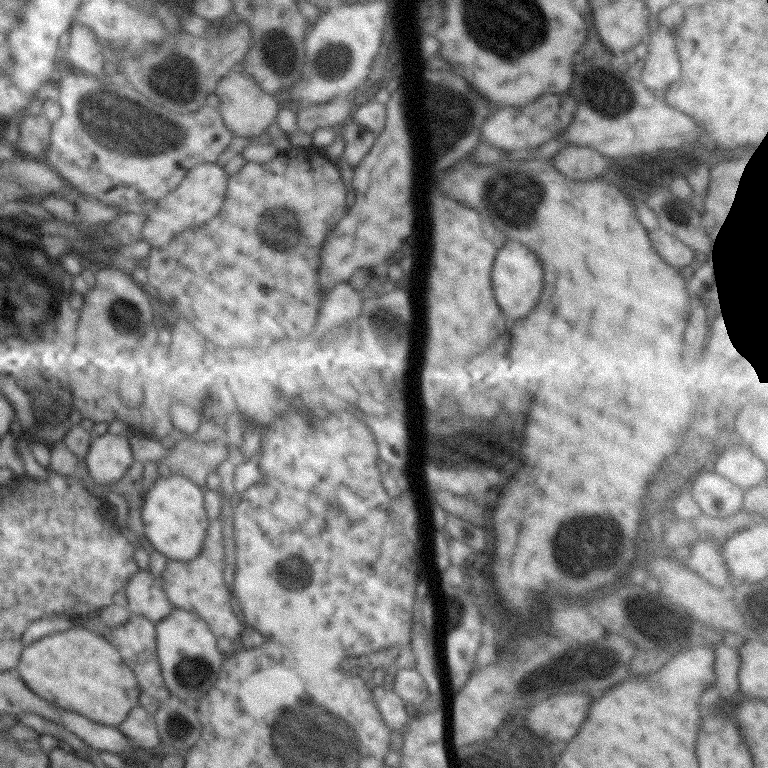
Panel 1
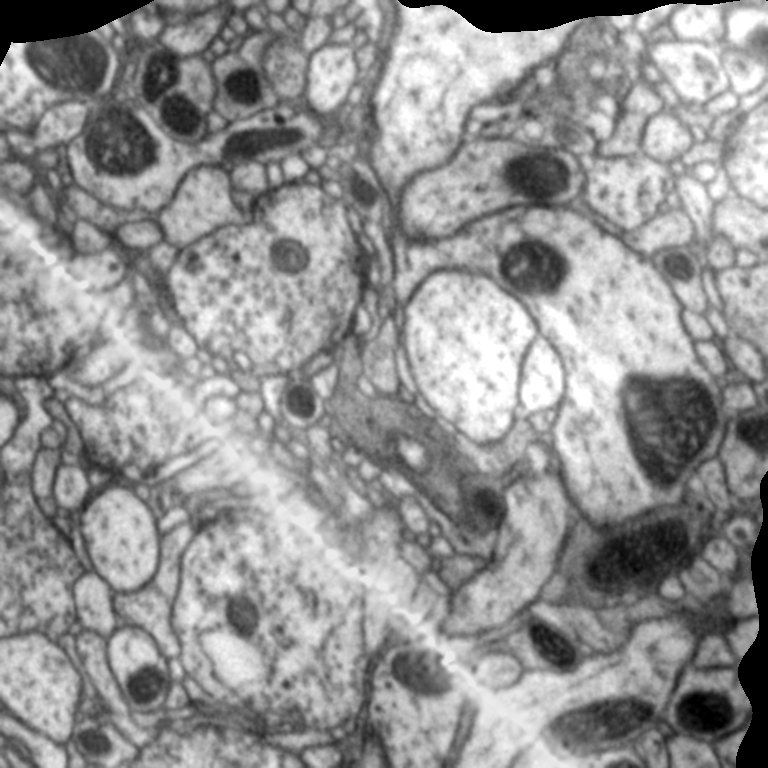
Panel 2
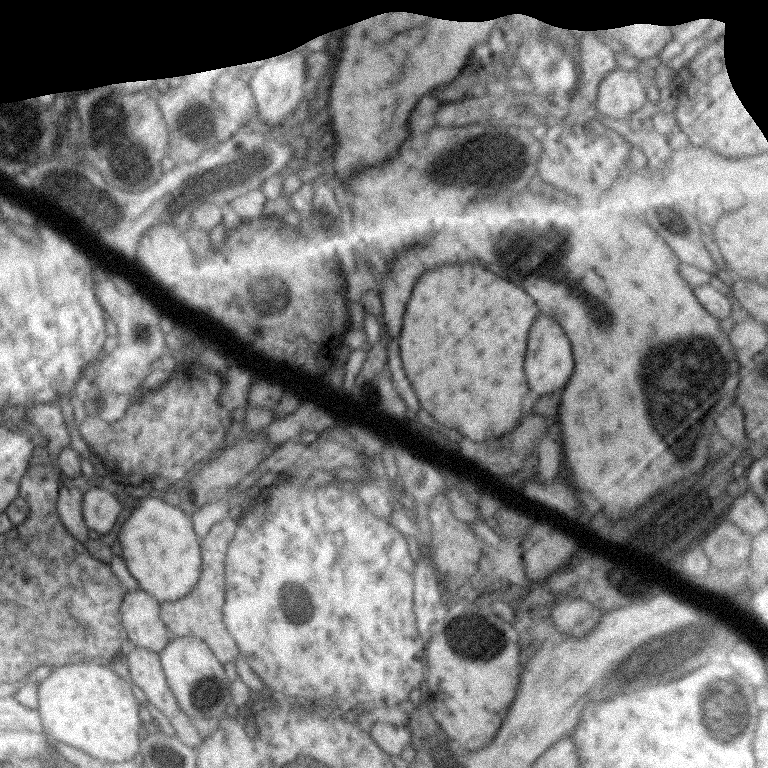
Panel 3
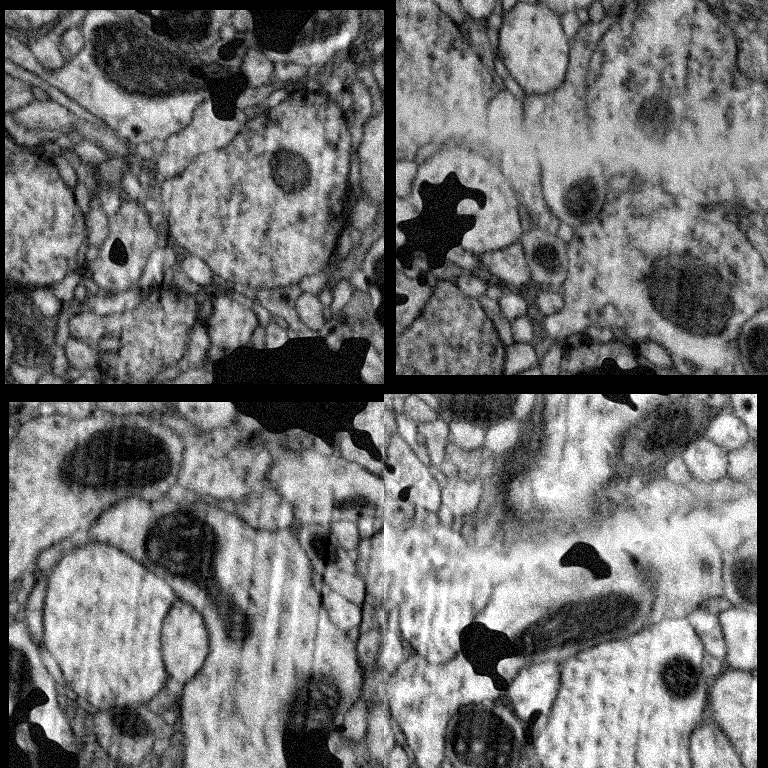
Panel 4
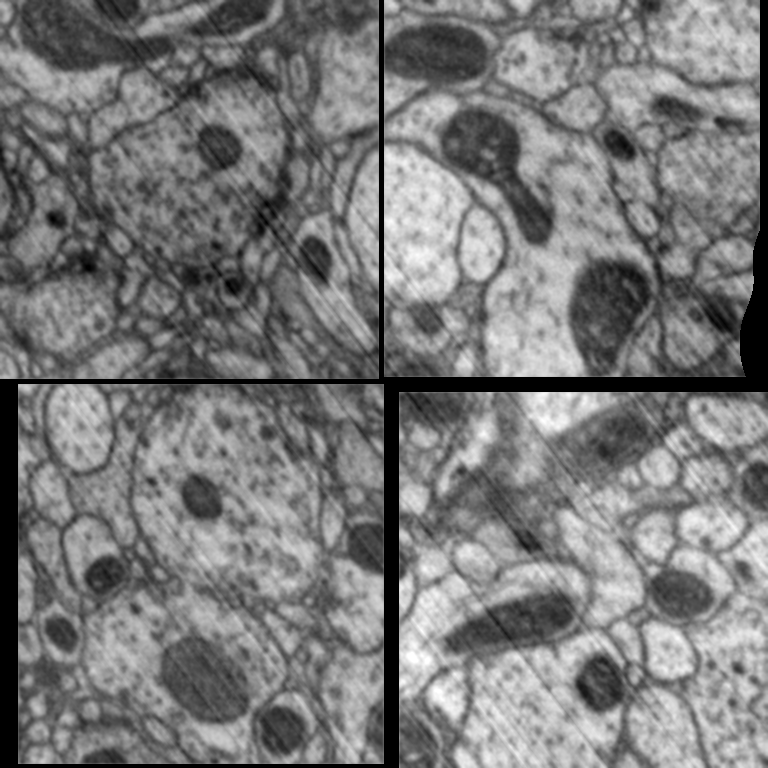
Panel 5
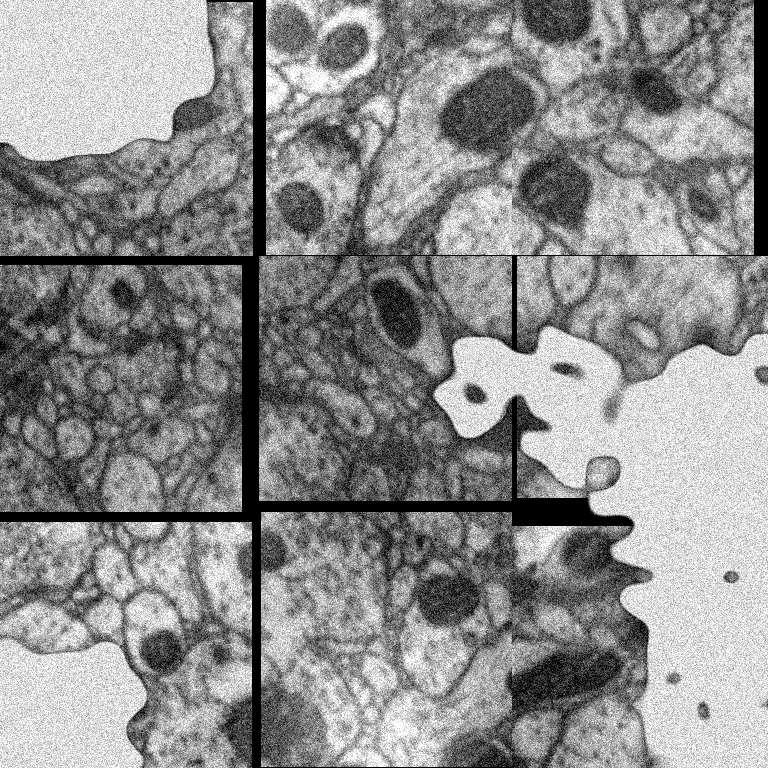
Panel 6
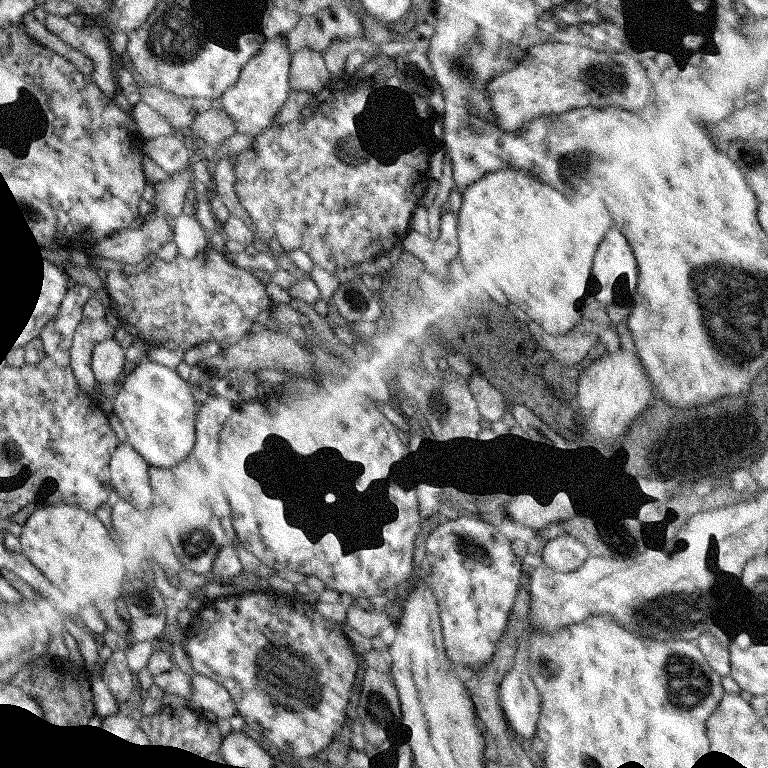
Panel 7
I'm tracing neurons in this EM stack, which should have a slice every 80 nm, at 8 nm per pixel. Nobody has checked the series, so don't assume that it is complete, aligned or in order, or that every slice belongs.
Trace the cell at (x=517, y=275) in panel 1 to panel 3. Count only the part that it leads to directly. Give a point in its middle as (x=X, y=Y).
(x=549, y=359)

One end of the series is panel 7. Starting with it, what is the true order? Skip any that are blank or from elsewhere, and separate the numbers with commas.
7, 2, 3, 5, 4, 6, 1

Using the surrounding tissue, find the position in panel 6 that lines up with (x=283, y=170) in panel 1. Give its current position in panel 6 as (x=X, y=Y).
(x=303, y=149)

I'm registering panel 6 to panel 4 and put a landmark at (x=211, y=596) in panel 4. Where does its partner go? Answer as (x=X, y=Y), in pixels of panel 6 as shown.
(x=579, y=240)

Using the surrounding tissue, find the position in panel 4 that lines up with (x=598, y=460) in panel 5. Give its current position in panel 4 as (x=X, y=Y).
(x=647, y=454)

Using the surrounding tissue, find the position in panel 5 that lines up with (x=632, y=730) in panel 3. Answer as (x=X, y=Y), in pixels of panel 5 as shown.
(x=513, y=679)

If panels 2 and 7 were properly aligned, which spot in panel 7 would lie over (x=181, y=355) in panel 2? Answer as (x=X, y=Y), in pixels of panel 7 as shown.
(x=240, y=244)

